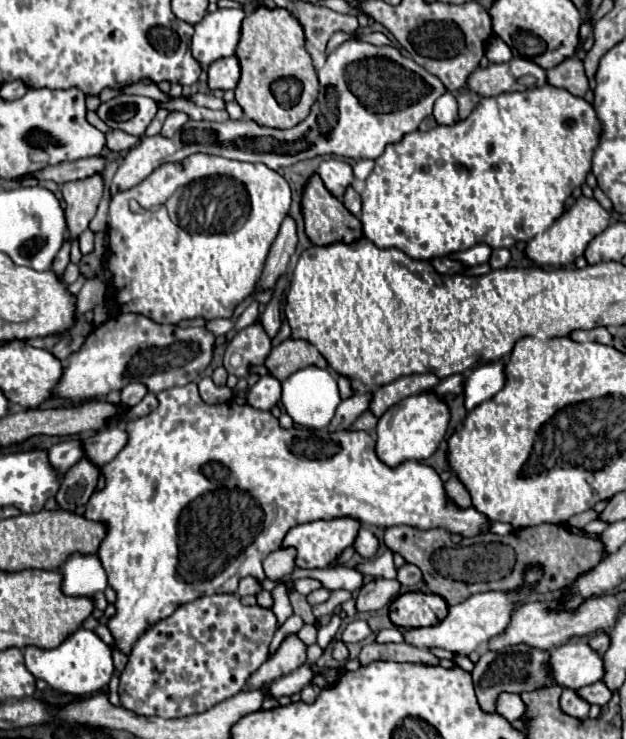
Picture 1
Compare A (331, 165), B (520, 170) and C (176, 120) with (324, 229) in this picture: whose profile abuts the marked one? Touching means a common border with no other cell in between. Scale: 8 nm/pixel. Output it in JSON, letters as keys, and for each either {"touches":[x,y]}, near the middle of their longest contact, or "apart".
{"A":{"touches":[327,188]},"B":{"touches":[361,227]},"C":"apart"}

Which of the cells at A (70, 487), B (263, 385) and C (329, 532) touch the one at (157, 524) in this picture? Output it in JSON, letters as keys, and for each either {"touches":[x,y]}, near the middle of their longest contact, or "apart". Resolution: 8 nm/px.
{"A":{"touches":[90,497]},"B":{"touches":[257,408]},"C":{"touches":[319,520]}}

